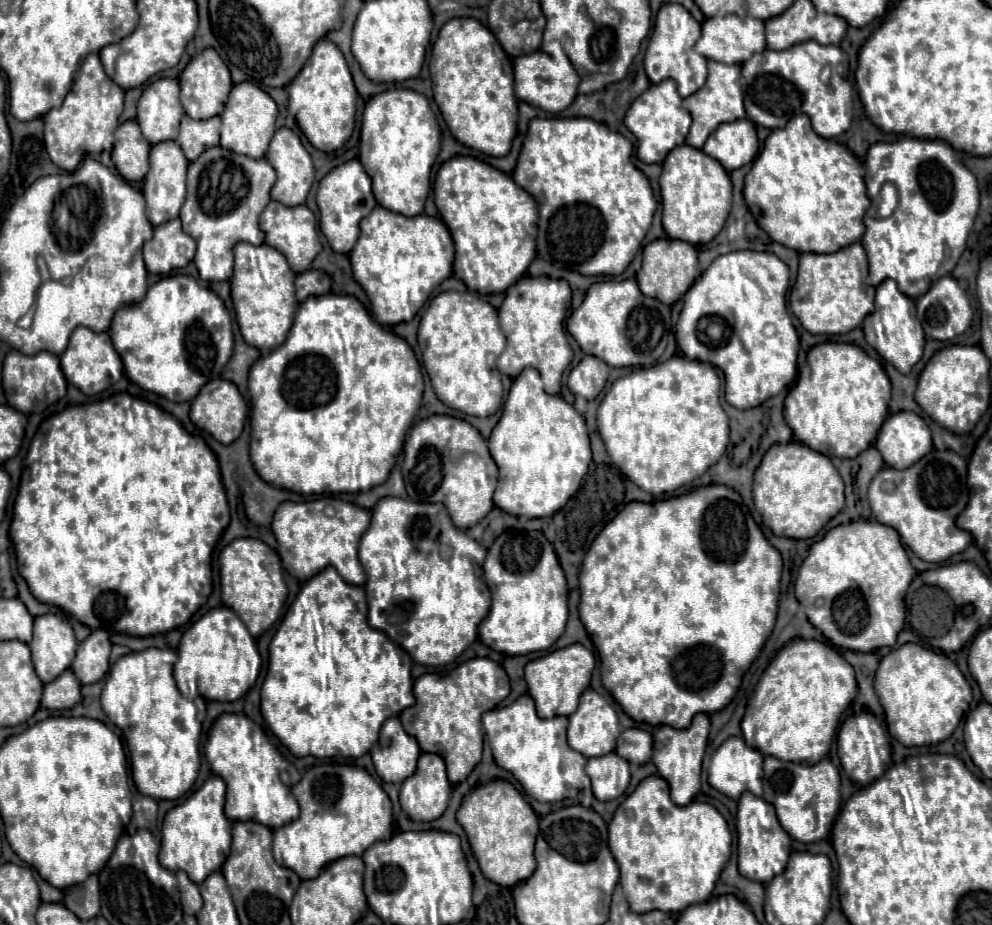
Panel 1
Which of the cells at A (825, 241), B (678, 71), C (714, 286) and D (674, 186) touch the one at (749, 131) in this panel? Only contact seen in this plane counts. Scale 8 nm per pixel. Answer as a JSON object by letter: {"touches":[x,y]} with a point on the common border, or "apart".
{"A":{"touches":[754,158]},"B":"apart","C":"apart","D":{"touches":[714,159]}}

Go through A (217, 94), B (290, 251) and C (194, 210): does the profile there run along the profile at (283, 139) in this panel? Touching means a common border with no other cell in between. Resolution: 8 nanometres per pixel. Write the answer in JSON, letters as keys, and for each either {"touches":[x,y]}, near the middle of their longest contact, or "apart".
{"A":"apart","B":{"touches":[286,204]},"C":{"touches":[274,175]}}

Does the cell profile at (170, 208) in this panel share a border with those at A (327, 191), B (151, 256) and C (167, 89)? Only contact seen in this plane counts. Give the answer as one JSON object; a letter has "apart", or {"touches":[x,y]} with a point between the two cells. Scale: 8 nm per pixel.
{"A":"apart","B":{"touches":[166,222]},"C":{"touches":[163,140]}}

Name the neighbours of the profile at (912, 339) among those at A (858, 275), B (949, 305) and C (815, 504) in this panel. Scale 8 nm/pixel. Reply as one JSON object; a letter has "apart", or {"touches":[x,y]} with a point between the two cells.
{"A":{"touches":[873,309]},"B":{"touches":[919,320]},"C":"apart"}

